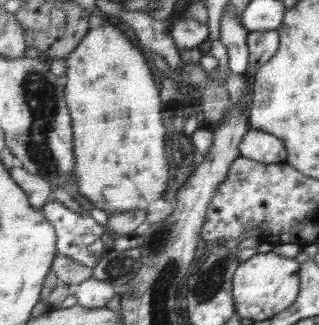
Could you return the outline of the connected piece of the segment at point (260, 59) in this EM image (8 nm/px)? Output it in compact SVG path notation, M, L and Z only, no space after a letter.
M276 30L253 31L247 34L248 65L246 75L250 79L278 50L280 37Z

